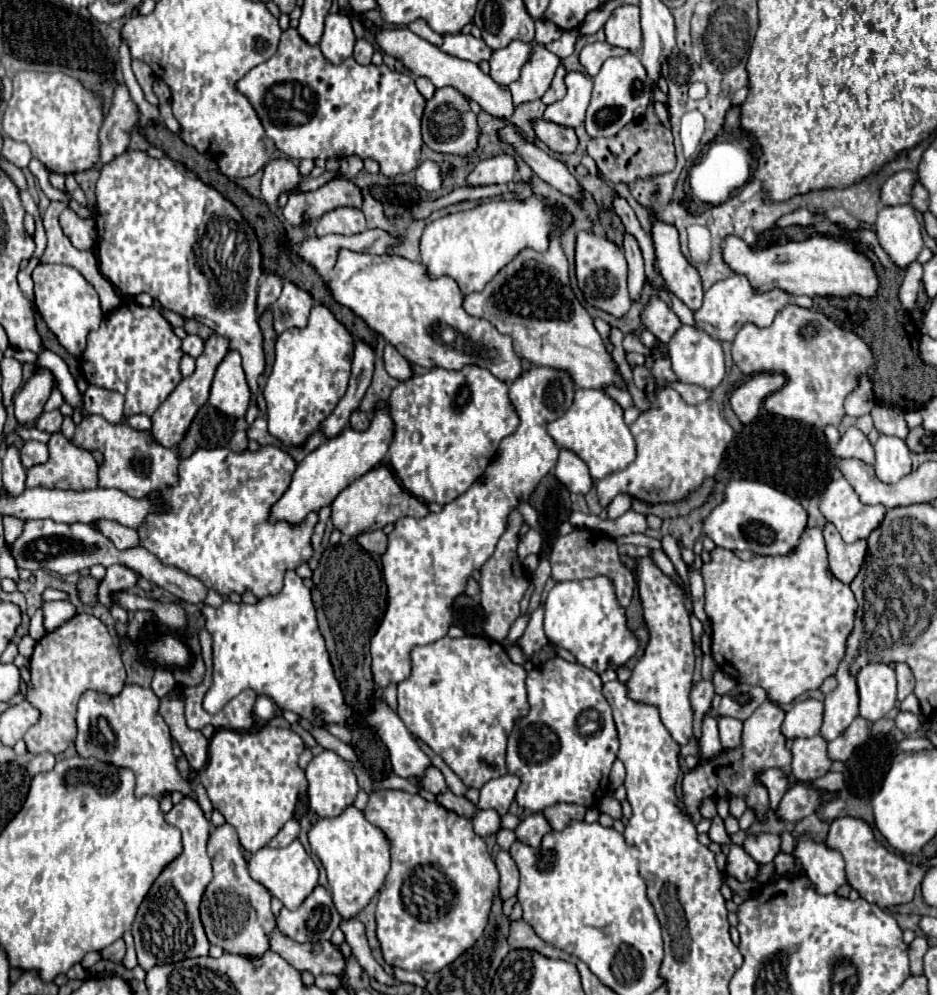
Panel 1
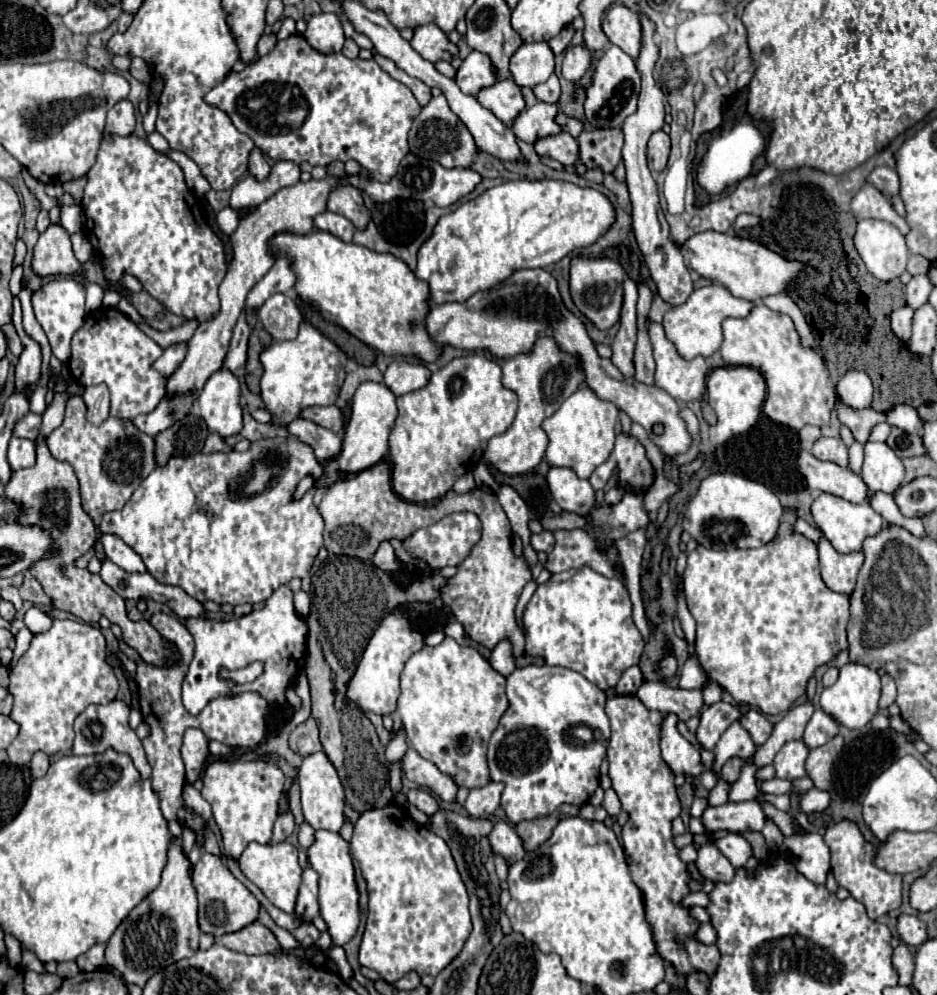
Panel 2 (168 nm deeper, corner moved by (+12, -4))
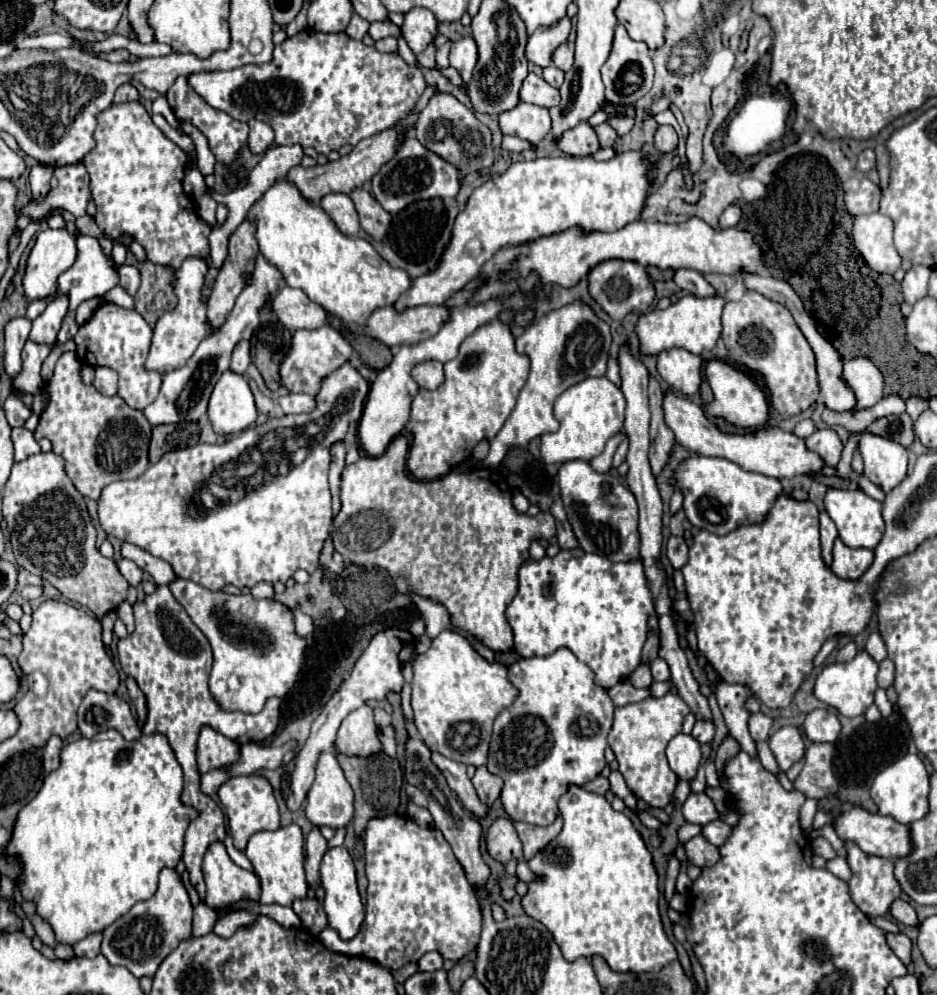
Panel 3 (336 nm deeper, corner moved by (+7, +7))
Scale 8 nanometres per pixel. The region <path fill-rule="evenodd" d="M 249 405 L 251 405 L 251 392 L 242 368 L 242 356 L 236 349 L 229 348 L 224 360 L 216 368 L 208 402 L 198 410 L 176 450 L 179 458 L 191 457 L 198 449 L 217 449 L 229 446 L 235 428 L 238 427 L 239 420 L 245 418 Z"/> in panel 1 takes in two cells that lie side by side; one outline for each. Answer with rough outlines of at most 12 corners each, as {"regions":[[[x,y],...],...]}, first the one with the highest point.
{"regions":[[[229,348],[216,368],[207,403],[245,418],[251,392],[242,356]],[[207,402],[176,452],[229,446],[239,419]]]}

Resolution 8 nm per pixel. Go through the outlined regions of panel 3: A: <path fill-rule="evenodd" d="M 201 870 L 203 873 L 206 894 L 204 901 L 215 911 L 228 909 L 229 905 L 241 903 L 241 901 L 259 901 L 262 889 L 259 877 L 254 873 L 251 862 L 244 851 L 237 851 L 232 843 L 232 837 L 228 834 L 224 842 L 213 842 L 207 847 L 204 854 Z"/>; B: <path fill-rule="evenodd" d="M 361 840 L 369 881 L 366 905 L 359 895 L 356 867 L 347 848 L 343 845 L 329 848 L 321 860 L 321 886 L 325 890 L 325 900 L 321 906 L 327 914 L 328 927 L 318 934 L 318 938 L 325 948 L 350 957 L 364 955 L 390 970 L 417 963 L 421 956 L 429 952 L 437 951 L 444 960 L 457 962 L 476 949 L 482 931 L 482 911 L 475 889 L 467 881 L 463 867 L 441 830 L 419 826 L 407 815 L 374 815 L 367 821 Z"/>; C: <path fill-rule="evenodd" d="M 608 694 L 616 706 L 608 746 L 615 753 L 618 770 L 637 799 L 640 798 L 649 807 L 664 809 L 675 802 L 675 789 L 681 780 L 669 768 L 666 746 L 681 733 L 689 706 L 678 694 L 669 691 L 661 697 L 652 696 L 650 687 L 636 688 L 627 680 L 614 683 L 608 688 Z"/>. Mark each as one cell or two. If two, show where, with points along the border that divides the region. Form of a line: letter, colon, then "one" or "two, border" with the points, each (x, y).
A: two, border (224, 842), (223, 844), (228, 855), (240, 867), (253, 871)
B: two, border (364, 905), (364, 918), (353, 937), (341, 940), (328, 927)
C: two, border (650, 694), (639, 701), (629, 702), (616, 707)

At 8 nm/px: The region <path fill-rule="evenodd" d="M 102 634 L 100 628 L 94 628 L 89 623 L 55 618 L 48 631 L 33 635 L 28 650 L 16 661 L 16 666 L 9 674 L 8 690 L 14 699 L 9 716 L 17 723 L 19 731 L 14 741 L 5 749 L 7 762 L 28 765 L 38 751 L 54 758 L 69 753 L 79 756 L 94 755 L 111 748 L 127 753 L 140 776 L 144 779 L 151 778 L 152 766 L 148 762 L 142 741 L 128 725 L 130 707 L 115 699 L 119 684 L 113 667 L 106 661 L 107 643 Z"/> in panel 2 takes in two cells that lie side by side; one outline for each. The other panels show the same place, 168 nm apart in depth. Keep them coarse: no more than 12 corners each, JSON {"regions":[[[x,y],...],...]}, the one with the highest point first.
{"regions":[[[53,619],[10,672],[7,762],[69,754],[118,679],[100,628]],[[88,705],[74,720],[70,753],[127,753],[151,778],[142,741],[129,705]]]}

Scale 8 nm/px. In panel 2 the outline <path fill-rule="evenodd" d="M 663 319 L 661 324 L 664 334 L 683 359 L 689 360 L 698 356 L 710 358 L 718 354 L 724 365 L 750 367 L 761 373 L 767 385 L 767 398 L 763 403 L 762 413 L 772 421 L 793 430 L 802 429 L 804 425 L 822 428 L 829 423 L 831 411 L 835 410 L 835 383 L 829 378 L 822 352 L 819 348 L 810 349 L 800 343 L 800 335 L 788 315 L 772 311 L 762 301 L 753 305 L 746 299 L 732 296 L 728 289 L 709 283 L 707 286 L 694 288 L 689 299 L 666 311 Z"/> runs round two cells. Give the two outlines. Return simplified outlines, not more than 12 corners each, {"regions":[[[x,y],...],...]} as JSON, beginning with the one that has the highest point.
{"regions":[[[709,283],[661,324],[680,357],[710,358],[722,321],[746,317],[752,302]],[[761,301],[724,319],[724,365],[764,377],[762,413],[822,428],[835,383],[822,352]]]}

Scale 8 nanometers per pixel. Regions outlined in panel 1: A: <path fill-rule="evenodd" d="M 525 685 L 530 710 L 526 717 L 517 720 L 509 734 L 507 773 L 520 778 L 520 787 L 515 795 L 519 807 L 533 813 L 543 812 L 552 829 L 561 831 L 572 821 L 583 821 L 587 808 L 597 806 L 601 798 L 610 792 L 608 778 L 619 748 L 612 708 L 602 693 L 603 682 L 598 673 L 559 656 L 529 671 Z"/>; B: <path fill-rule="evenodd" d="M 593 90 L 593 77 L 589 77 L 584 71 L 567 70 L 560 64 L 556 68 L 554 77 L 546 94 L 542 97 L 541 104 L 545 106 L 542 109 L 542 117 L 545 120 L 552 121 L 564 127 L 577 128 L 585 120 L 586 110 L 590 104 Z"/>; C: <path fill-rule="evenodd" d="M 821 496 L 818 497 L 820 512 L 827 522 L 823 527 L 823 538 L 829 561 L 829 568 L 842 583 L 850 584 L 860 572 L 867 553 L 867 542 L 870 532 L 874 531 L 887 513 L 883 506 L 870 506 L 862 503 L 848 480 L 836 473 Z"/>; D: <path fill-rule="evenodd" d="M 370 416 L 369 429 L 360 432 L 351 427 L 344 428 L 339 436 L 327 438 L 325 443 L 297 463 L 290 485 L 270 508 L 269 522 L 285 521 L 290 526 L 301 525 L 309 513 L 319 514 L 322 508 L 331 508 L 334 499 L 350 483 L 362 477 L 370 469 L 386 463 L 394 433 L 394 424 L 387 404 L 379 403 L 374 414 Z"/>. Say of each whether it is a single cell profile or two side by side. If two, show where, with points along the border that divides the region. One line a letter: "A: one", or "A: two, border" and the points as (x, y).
A: two, border (586, 808), (581, 804), (556, 802), (548, 806), (543, 812)
B: two, border (567, 70), (563, 76), (565, 86), (563, 96), (545, 106)
C: two, border (827, 522), (833, 525), (845, 542), (853, 542), (859, 539), (864, 540)
D: one

